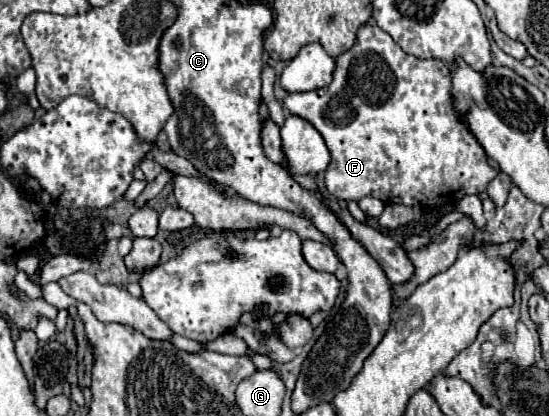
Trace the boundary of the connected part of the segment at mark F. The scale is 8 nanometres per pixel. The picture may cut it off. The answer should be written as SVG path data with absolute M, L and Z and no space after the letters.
M363 24L357 30L355 44L337 56L333 82L319 90L289 94L283 100L283 108L309 120L323 136L331 152L325 186L335 198L359 200L373 196L385 204L397 204L399 198L405 206L439 206L451 198L457 202L467 194L483 192L499 174L499 170L489 166L483 148L477 142L467 142L469 130L453 112L449 90L451 78L445 62L409 56L379 26Z

